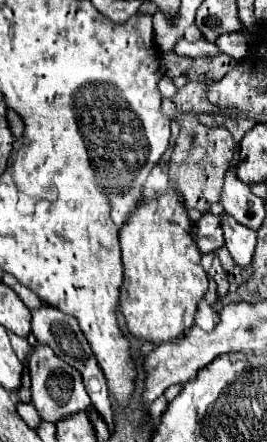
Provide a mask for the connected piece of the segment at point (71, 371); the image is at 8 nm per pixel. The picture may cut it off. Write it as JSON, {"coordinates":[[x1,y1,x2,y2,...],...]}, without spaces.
{"coordinates":[[35,345,31,355,29,355,29,369,31,369,31,395,33,395,33,405,39,411,43,421,57,423,65,419,67,415,85,411,91,401,89,395,83,387,81,373,75,367,69,367,63,363,49,347,45,345]]}

